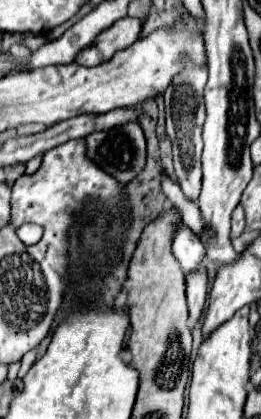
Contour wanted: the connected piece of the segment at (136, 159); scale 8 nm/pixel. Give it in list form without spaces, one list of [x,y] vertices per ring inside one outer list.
[[[138,121],[88,135],[88,157],[108,175],[128,185],[146,167],[146,139]]]

